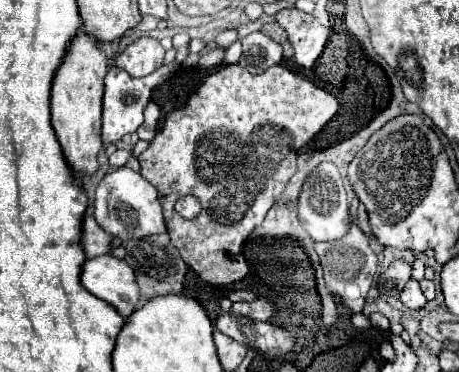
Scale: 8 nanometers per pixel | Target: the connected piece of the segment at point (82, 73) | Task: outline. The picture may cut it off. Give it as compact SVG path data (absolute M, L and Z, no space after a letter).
M83 29L71 39L67 53L55 71L51 83L51 125L63 147L65 159L77 177L93 175L97 171L97 153L101 149L101 99L103 77L107 75L109 59L99 41Z

